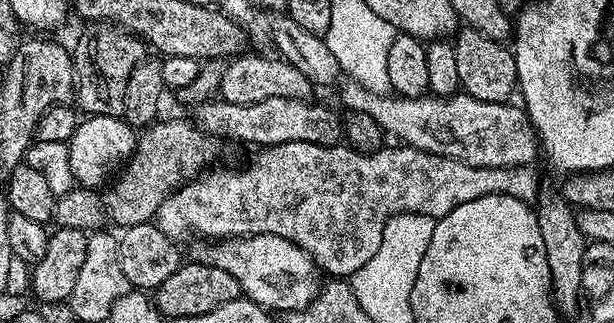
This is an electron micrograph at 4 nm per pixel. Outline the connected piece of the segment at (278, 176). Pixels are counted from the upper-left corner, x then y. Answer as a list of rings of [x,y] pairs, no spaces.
[[[286,142],[265,147],[245,168],[216,168],[195,176],[187,184],[165,198],[158,209],[158,227],[173,238],[181,238],[188,231],[212,238],[239,238],[258,233],[274,234],[294,242],[316,261],[329,277],[350,278],[382,246],[384,226],[391,216],[401,212],[418,212],[422,216],[439,218],[450,214],[462,202],[474,202],[483,196],[513,196],[532,202],[541,195],[540,176],[535,167],[483,168],[458,162],[454,158],[435,156],[407,146],[385,146],[379,152],[360,153],[349,146],[315,144],[314,142]]]

